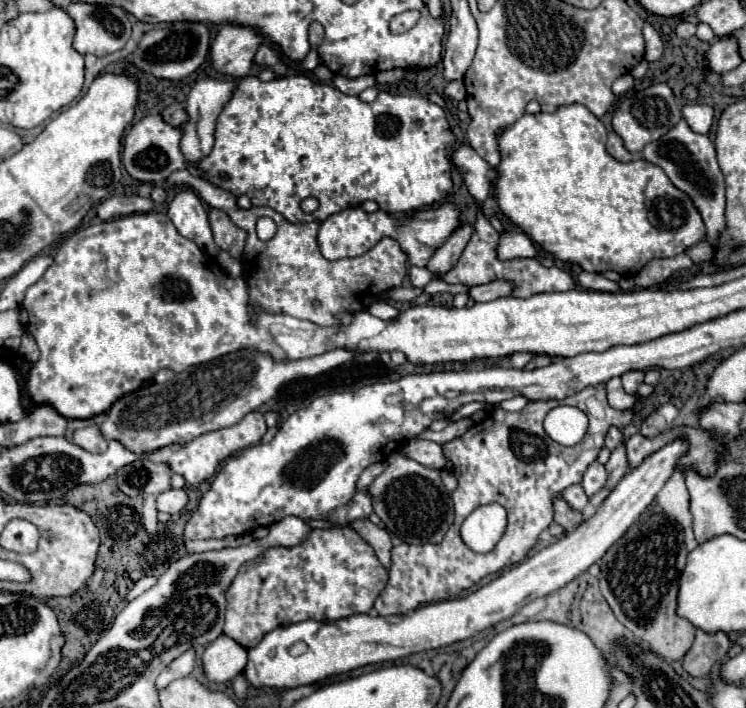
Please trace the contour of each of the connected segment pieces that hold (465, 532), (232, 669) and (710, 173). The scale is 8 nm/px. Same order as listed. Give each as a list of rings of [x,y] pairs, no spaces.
[[[499,503],[477,507],[461,525],[463,543],[475,553],[489,553],[505,533],[507,511]]]
[[[221,635],[203,653],[203,669],[215,683],[225,683],[237,677],[247,665],[247,649],[233,639]]]
[[[681,121],[675,127],[671,127],[661,139],[645,145],[645,149],[641,151],[641,157],[645,161],[661,167],[667,173],[667,177],[671,179],[671,183],[679,191],[685,191],[685,195],[689,195],[689,199],[693,199],[693,205],[697,207],[697,211],[701,211],[701,217],[703,217],[703,223],[707,229],[707,241],[711,247],[715,247],[719,233],[725,229],[725,197],[723,197],[725,181],[723,181],[721,169],[717,165],[715,147],[709,141],[709,137],[691,131],[689,125],[685,121]]]

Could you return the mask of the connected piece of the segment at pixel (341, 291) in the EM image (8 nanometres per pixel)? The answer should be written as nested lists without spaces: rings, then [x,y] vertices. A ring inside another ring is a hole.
[[[178,170],[173,172],[167,181],[172,186],[181,186],[185,189],[191,189],[195,191],[209,207],[215,207],[215,209],[221,209],[225,211],[231,221],[245,229],[249,233],[249,239],[247,239],[247,251],[243,253],[243,273],[245,273],[245,279],[247,279],[247,285],[249,285],[249,297],[253,303],[257,303],[263,311],[267,313],[287,313],[287,315],[293,315],[297,319],[307,319],[307,321],[313,321],[317,325],[339,325],[339,321],[335,319],[335,313],[339,311],[349,311],[349,313],[357,313],[357,311],[363,311],[367,309],[373,301],[381,299],[381,295],[389,289],[389,287],[395,287],[395,285],[401,285],[401,281],[405,279],[407,275],[407,257],[405,253],[399,249],[399,243],[393,241],[393,239],[381,239],[371,251],[367,251],[365,255],[361,257],[353,257],[353,259],[337,259],[337,261],[327,261],[319,247],[317,247],[317,229],[319,229],[319,221],[313,221],[313,223],[289,223],[285,217],[281,217],[277,211],[273,211],[271,207],[253,207],[249,211],[241,209],[237,205],[237,197],[229,191],[223,191],[223,189],[217,189],[215,185],[211,185],[207,179],[203,177],[195,177],[191,175],[188,170]],[[259,217],[271,217],[275,219],[277,223],[277,233],[275,237],[269,241],[269,243],[263,243],[259,241],[257,233],[255,233],[255,223]]]

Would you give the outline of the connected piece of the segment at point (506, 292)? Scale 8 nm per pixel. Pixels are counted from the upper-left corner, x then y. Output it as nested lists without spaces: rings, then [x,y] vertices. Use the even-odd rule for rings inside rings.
[[[491,281],[491,283],[485,283],[485,285],[471,287],[469,295],[471,295],[471,299],[475,299],[479,303],[479,301],[493,301],[493,299],[499,299],[499,297],[509,297],[511,291],[513,291],[513,283]]]

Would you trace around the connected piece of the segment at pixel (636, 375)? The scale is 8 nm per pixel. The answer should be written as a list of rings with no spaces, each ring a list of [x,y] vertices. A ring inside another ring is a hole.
[[[627,371],[621,379],[623,379],[625,393],[637,395],[637,387],[643,383],[643,371]]]

